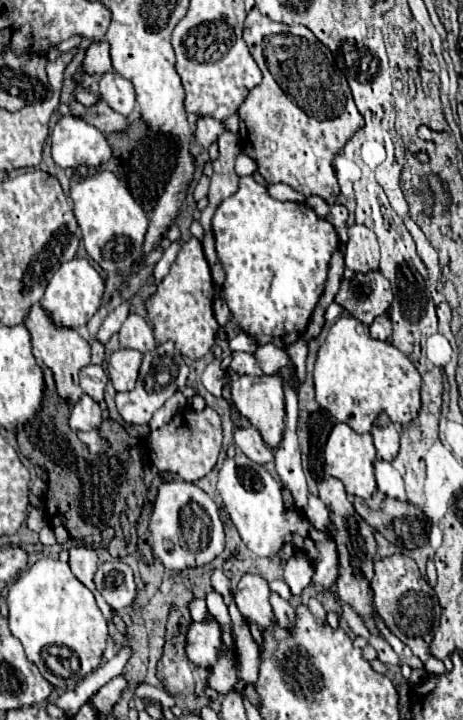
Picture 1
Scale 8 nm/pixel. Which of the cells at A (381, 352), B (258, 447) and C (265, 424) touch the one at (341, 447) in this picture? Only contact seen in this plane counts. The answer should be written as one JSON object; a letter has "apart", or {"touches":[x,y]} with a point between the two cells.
{"A":{"touches":[352,428]},"B":"apart","C":"apart"}

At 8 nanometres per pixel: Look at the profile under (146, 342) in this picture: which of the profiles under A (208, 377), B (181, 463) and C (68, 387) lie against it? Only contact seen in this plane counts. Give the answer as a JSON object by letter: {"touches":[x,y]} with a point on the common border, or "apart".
{"A":"apart","B":"apart","C":"apart"}

